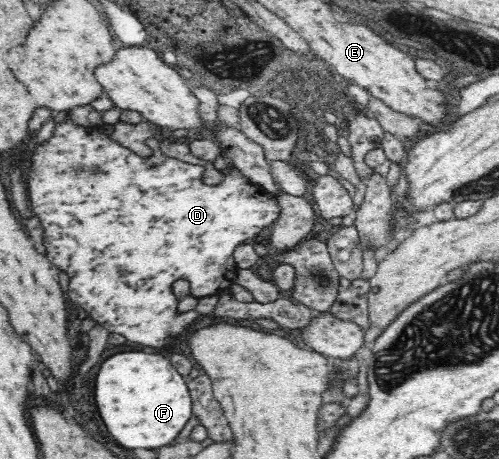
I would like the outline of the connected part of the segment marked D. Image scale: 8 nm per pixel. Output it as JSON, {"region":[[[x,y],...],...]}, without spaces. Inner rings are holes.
{"region":[[[70,117],[56,123],[52,135],[42,143],[38,143],[34,147],[34,151],[32,151],[30,169],[28,169],[28,177],[26,177],[28,199],[30,199],[30,205],[32,205],[38,221],[42,223],[42,229],[44,229],[42,243],[44,243],[44,249],[46,249],[46,259],[52,261],[54,265],[58,265],[59,271],[64,271],[68,276],[67,298],[81,305],[88,316],[92,317],[98,324],[104,325],[108,331],[124,335],[132,343],[140,343],[140,345],[148,345],[148,347],[162,347],[170,335],[176,335],[176,333],[184,331],[184,327],[190,323],[190,317],[192,317],[192,315],[184,315],[184,317],[176,315],[178,297],[172,291],[174,282],[182,279],[186,280],[190,287],[190,293],[188,293],[190,297],[216,296],[222,290],[229,289],[236,279],[235,271],[237,267],[233,258],[234,249],[236,249],[237,245],[258,239],[260,231],[264,227],[273,224],[278,215],[278,206],[273,198],[274,194],[266,192],[259,185],[249,181],[237,169],[224,172],[225,180],[220,185],[207,185],[204,183],[206,167],[167,157],[162,153],[160,141],[146,139],[144,143],[147,150],[149,150],[149,154],[140,156],[128,149],[128,147],[123,147],[112,140],[110,134],[106,134],[102,127],[103,124],[97,117],[92,126],[80,125]]]}

